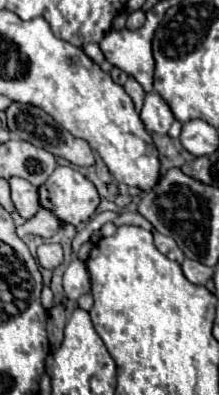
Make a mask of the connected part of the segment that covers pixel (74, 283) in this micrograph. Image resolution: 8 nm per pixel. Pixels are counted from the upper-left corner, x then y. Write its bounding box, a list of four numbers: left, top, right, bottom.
[63,258,91,300]

